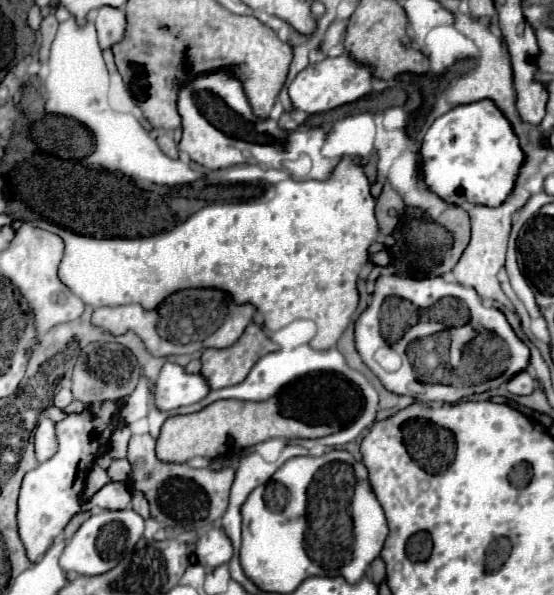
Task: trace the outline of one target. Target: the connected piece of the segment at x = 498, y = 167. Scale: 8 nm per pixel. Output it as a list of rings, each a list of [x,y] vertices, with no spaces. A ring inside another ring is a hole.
[[[479,100],[473,104],[461,104],[443,114],[433,122],[433,126],[427,130],[423,144],[421,144],[421,156],[423,156],[423,176],[427,186],[445,202],[461,206],[463,202],[471,204],[483,204],[483,206],[499,206],[511,196],[515,188],[515,180],[519,176],[519,168],[523,166],[523,150],[519,148],[519,138],[515,136],[515,130],[511,128],[509,120],[495,108],[493,100]],[[457,188],[463,188],[463,194],[457,194]]]

